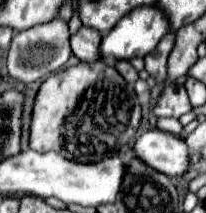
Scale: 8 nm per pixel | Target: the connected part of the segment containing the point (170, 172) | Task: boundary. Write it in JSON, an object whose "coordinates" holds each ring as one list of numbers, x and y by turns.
{"coordinates":[[157,128,143,132,131,152,141,162,147,162,147,166,167,176,181,176,189,166,185,140]]}

